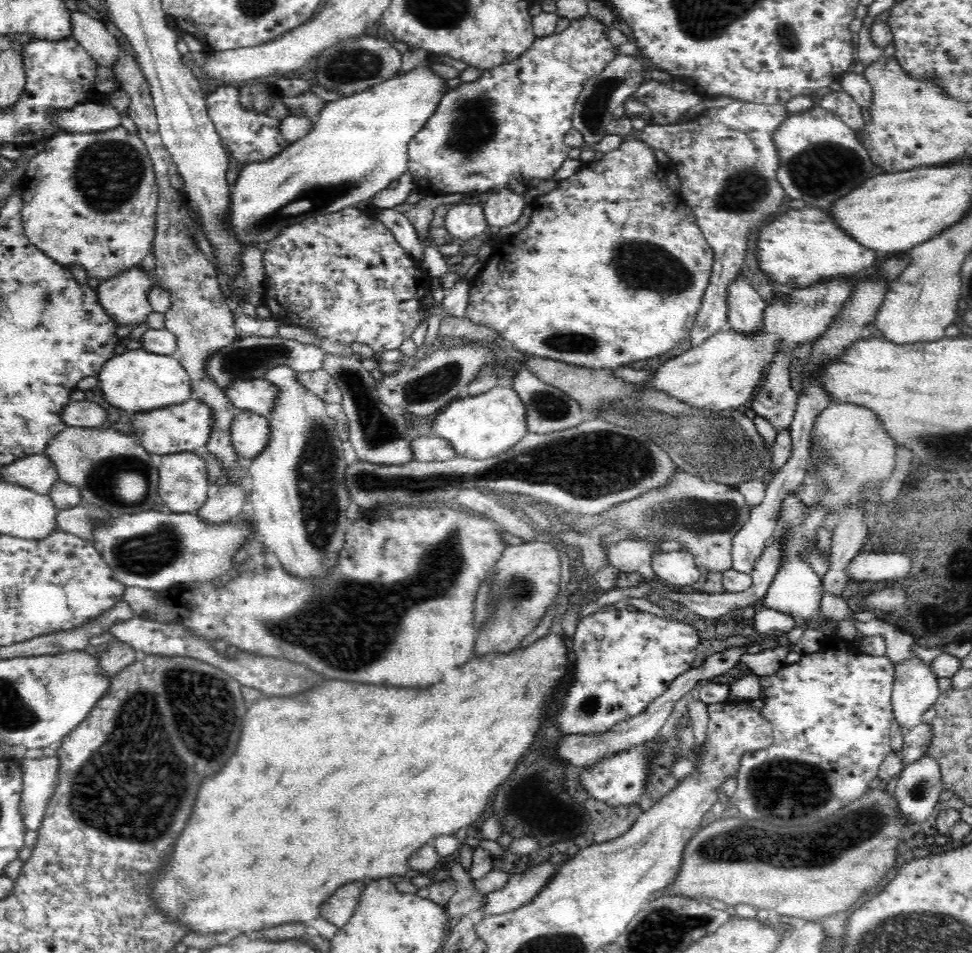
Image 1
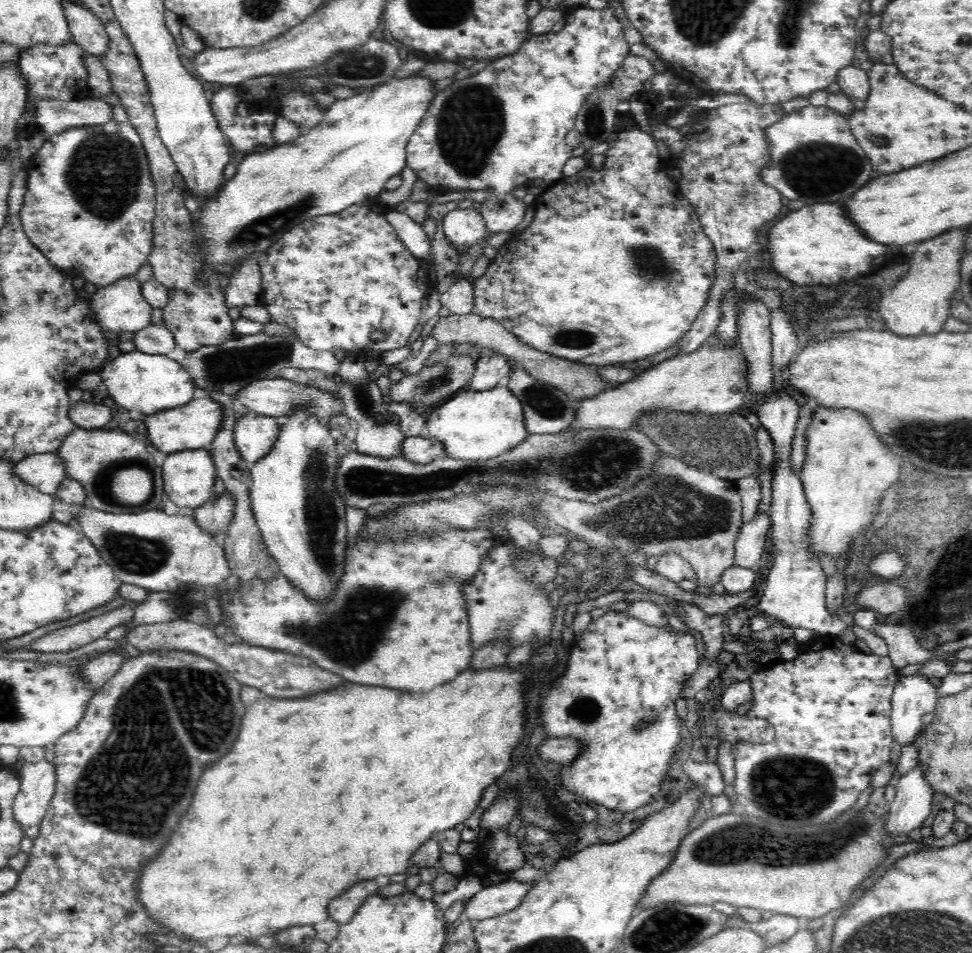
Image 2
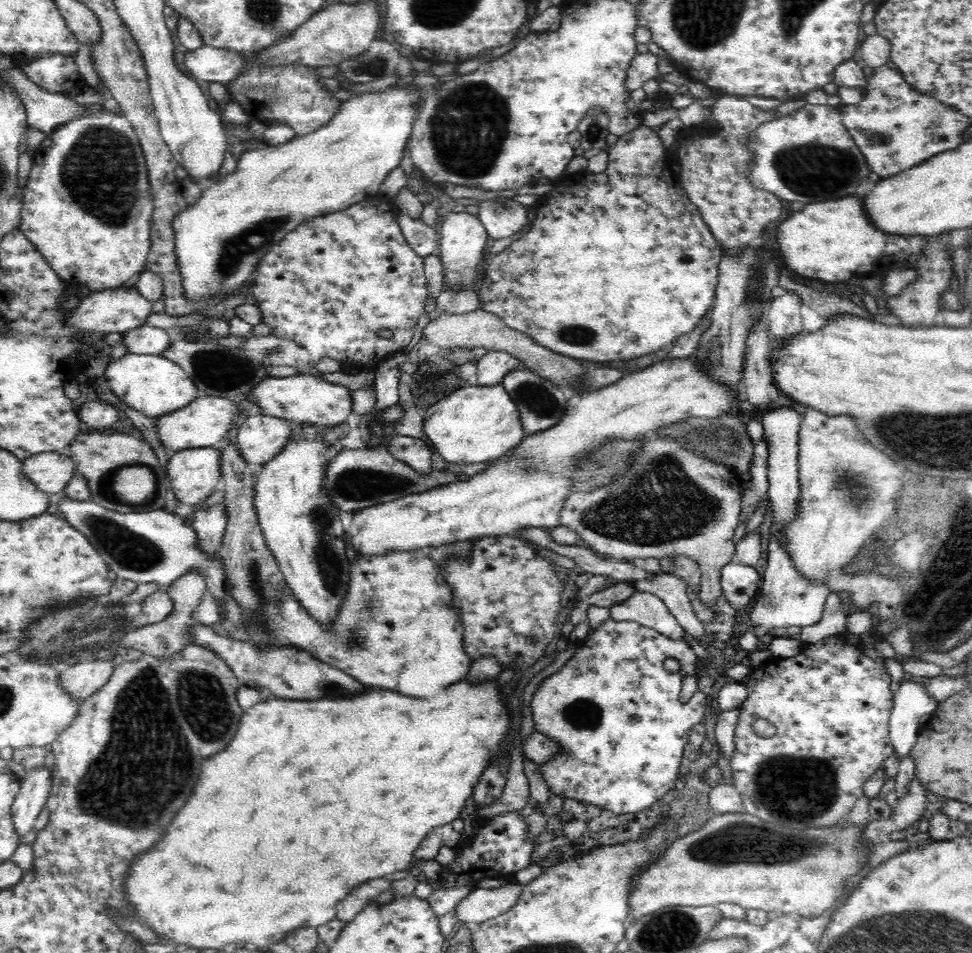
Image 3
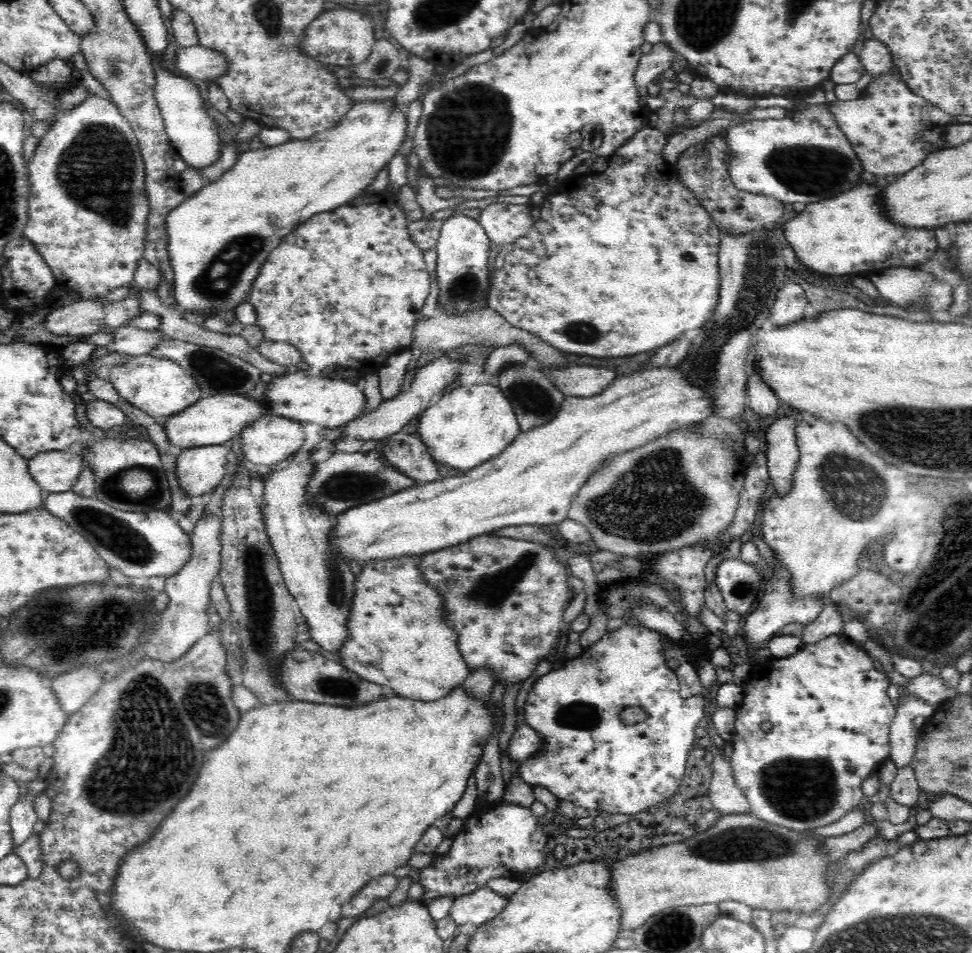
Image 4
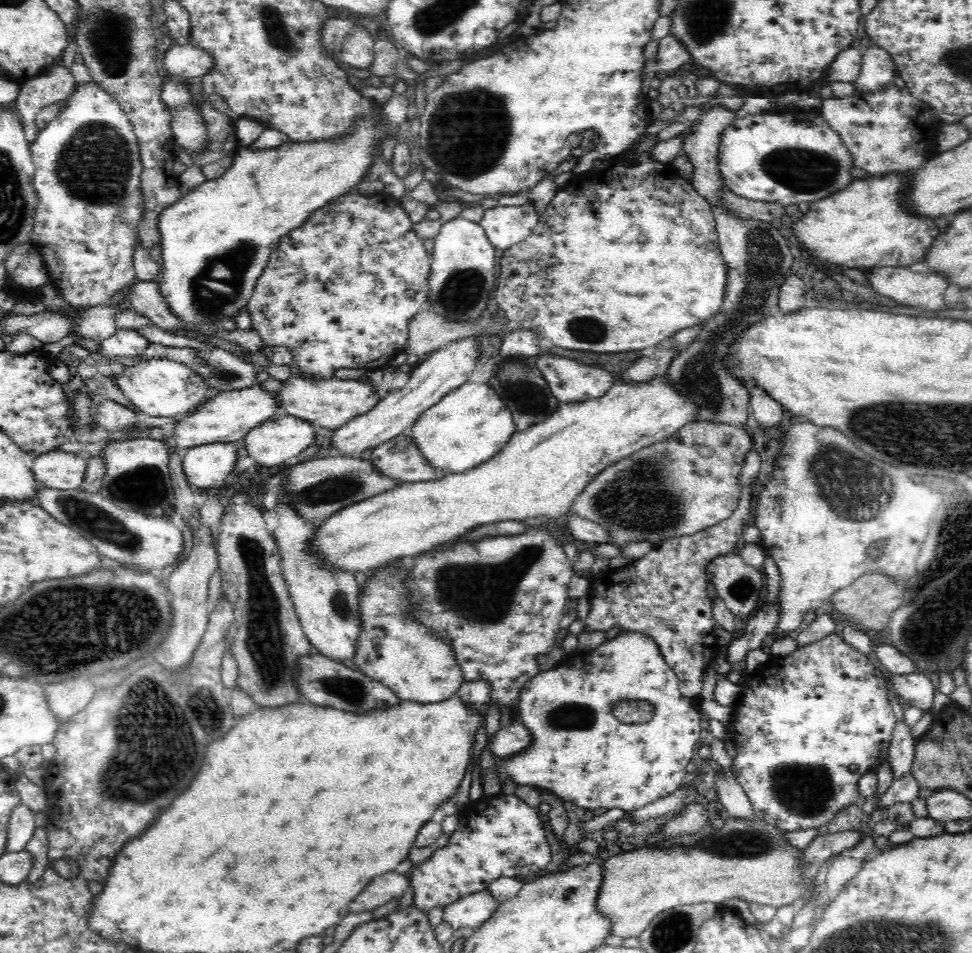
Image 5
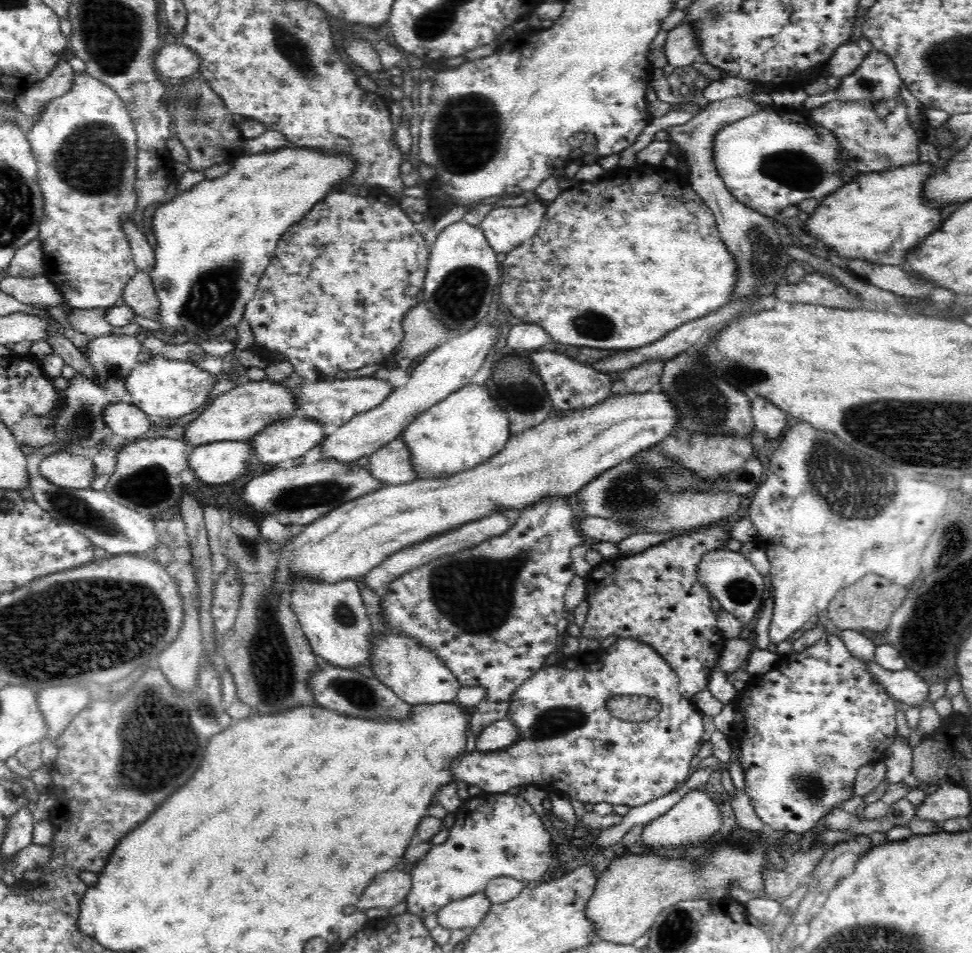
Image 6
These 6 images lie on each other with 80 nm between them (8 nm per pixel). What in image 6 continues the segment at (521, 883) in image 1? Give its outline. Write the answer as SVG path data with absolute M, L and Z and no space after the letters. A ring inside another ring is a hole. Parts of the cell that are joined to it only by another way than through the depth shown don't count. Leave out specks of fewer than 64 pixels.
M483 892L471 894L439 908L438 925L450 930L476 928L492 905L491 900Z

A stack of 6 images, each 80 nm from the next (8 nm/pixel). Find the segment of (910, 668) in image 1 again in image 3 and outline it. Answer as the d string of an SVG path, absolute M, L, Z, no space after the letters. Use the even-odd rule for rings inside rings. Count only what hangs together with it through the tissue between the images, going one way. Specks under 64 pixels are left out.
M905 681L899 684L899 689L893 693L893 708L889 721L889 737L899 760L904 760L911 753L912 747L916 744L923 725L918 721L921 716L931 716L938 708L939 702L934 700L924 690L921 683Z

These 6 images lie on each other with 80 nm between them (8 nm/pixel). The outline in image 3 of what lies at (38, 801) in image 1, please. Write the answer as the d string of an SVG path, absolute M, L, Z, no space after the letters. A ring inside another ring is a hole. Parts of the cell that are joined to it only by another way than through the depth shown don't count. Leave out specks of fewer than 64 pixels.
M44 765L30 771L22 771L21 789L11 806L11 819L20 839L34 826L52 789L52 772Z

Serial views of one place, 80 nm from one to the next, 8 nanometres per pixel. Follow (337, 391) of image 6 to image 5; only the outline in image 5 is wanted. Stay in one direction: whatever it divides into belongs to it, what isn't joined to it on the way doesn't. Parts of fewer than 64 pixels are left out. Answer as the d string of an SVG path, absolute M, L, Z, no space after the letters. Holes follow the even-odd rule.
M295 372L283 383L283 389L276 394L276 399L280 401L281 414L315 422L318 426L327 429L335 430L344 426L355 416L372 410L380 400L378 386L374 388L365 378L340 379L335 376L326 379L302 378Z

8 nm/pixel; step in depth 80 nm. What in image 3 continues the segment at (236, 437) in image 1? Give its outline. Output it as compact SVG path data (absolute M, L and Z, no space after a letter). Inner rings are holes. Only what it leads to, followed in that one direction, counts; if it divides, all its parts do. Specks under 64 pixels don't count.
M251 415L240 420L237 446L248 464L270 462L292 441L294 426L286 419L270 415Z

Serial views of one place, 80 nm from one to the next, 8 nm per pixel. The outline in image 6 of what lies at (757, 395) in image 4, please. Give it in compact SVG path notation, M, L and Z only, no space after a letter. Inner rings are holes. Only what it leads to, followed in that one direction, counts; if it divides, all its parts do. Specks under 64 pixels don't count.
M764 398L751 400L751 413L754 426L758 432L762 432L769 441L782 436L782 430L786 428L786 412L782 412L775 404L770 404Z

